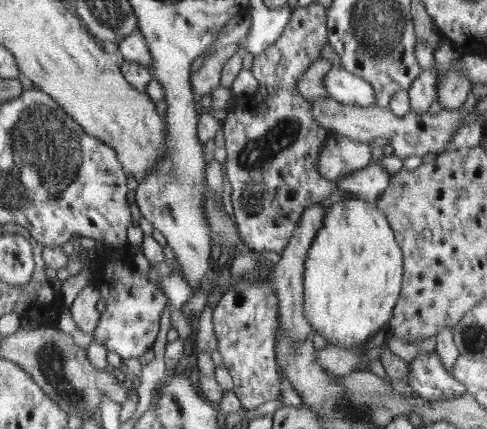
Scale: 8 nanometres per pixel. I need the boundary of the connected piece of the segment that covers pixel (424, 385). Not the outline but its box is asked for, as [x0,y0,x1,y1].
[407,352,469,401]

